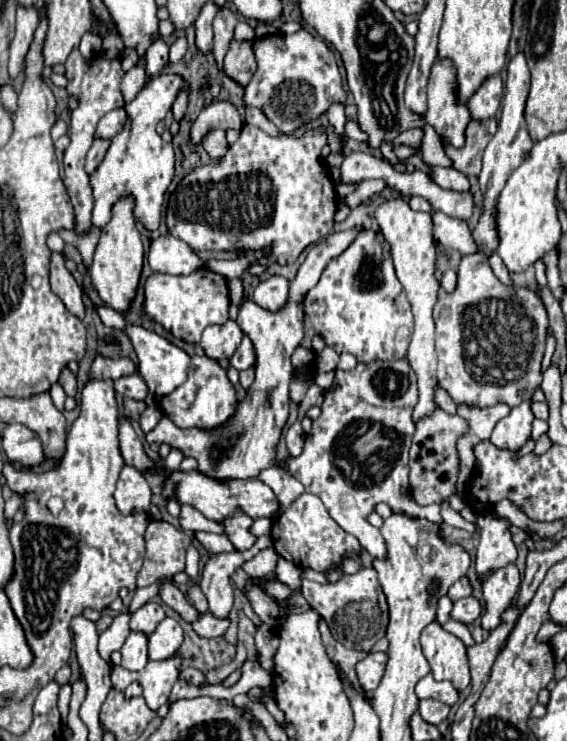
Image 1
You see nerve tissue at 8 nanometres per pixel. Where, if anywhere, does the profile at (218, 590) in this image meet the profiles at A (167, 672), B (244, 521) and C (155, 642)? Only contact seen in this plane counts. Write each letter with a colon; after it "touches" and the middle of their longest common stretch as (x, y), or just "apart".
A: apart
B: touches (247, 549)
C: apart

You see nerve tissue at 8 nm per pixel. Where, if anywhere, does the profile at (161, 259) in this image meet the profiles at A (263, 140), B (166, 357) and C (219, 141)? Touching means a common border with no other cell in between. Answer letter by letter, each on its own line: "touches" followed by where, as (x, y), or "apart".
A: touches (183, 240)
B: apart
C: apart

